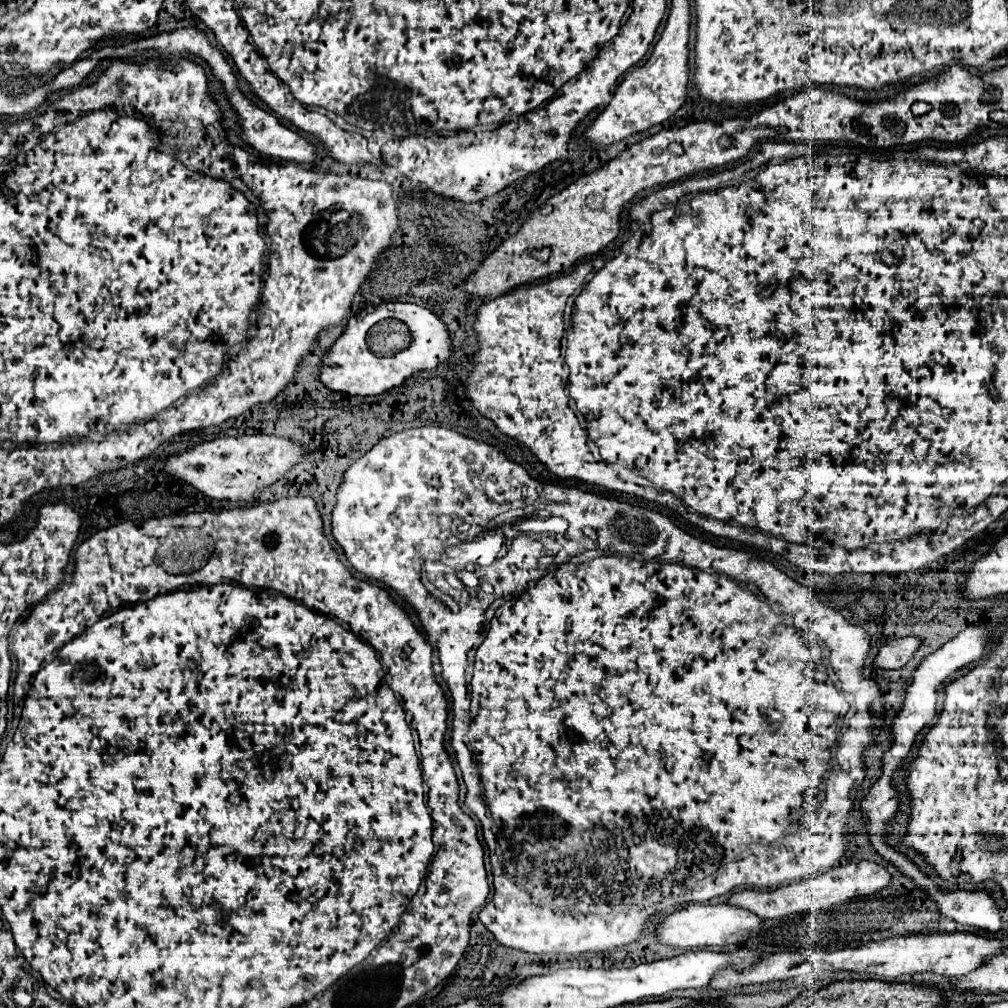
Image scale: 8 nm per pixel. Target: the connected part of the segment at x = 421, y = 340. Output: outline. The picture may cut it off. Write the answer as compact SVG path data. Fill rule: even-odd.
M381 303L371 305L349 317L345 331L341 337L331 345L327 355L323 357L323 365L319 369L319 381L329 389L337 393L349 393L349 395L381 395L389 391L391 387L401 385L409 375L425 369L435 369L439 363L447 361L451 357L449 347L449 333L443 321L431 313L427 307L415 305L415 303ZM383 319L397 319L403 323L405 329L405 343L399 345L399 351L391 357L377 357L369 351L365 343L367 331L383 321Z

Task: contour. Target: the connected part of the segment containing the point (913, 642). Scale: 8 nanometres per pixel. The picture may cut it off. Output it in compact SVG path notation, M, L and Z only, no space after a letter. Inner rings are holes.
M915 637L893 639L879 649L879 653L873 661L873 667L875 669L901 669L913 657L913 653L917 651L919 645L921 645L921 641Z

